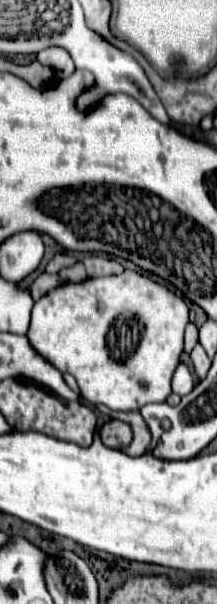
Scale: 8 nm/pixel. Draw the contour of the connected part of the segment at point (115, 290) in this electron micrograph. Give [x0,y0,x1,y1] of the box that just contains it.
[26,270,188,412]

